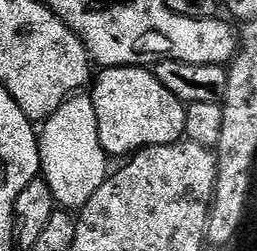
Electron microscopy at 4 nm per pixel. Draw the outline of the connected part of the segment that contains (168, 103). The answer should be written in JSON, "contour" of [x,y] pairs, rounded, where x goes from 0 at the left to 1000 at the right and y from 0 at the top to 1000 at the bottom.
{"contour":[[[486,259],[482,267],[401,271],[397,295],[358,323],[358,367],[346,375],[374,426],[374,506],[389,506],[389,586],[432,629],[502,629],[572,578],[665,578],[712,558],[724,538],[716,474],[724,470],[728,406],[704,402],[580,271],[549,259]]]}

